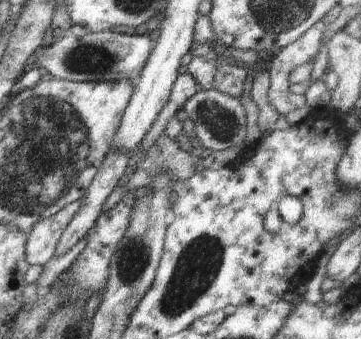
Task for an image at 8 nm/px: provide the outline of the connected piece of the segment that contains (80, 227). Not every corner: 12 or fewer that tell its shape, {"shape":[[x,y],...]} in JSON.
{"shape":[[107,152],[55,247],[64,255],[94,227],[130,154]]}

